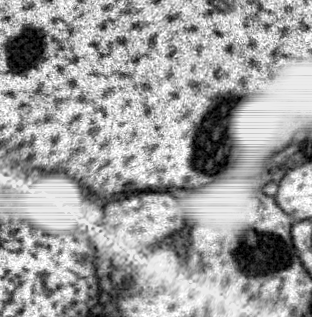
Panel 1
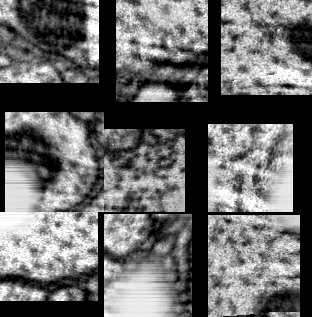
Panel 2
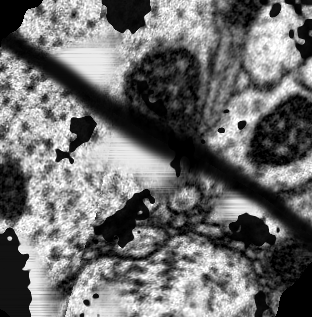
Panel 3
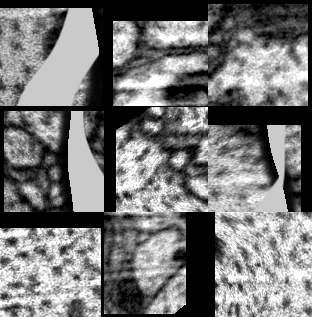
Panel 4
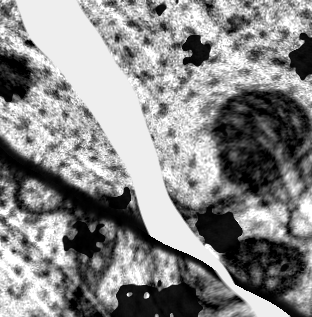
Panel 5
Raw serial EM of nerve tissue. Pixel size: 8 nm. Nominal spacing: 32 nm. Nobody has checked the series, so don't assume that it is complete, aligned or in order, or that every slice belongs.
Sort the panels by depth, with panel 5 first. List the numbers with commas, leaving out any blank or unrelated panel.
5, 4, 3, 2, 1

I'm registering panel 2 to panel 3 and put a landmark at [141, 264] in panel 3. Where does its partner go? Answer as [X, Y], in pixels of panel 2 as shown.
[141, 150]

